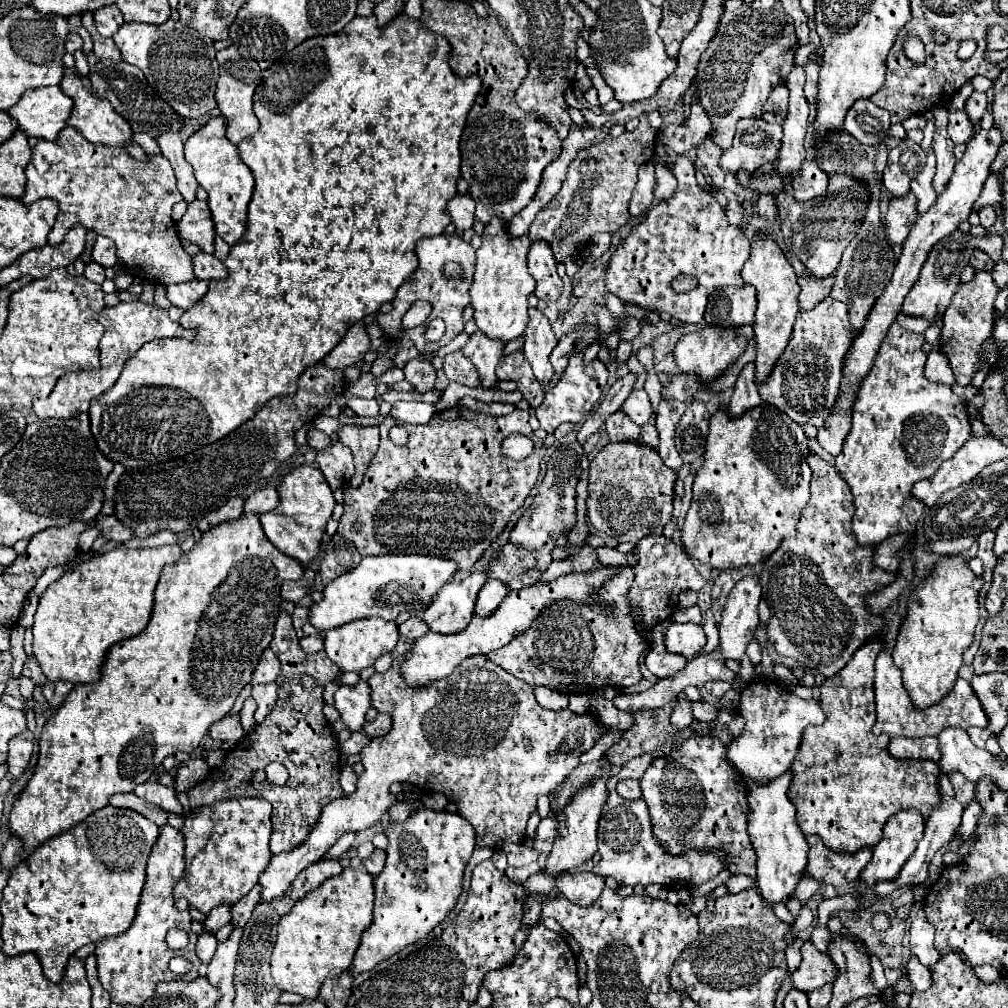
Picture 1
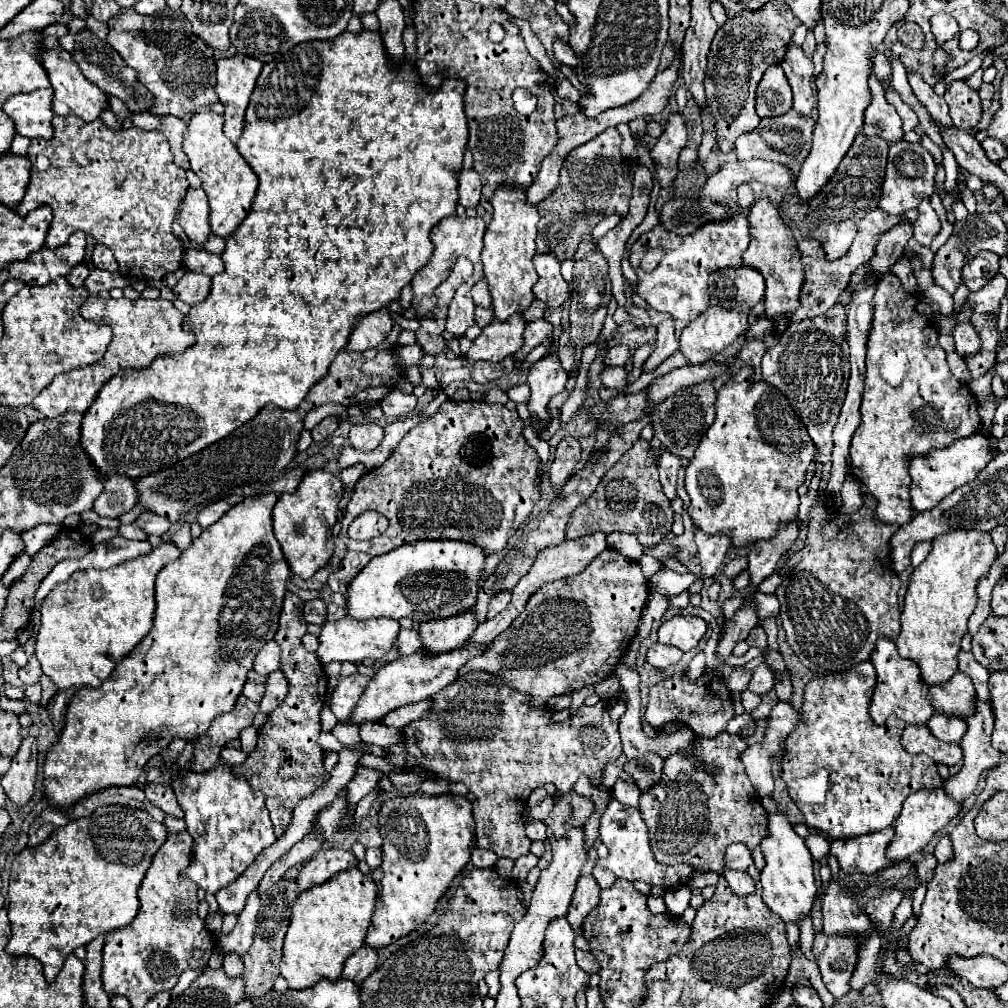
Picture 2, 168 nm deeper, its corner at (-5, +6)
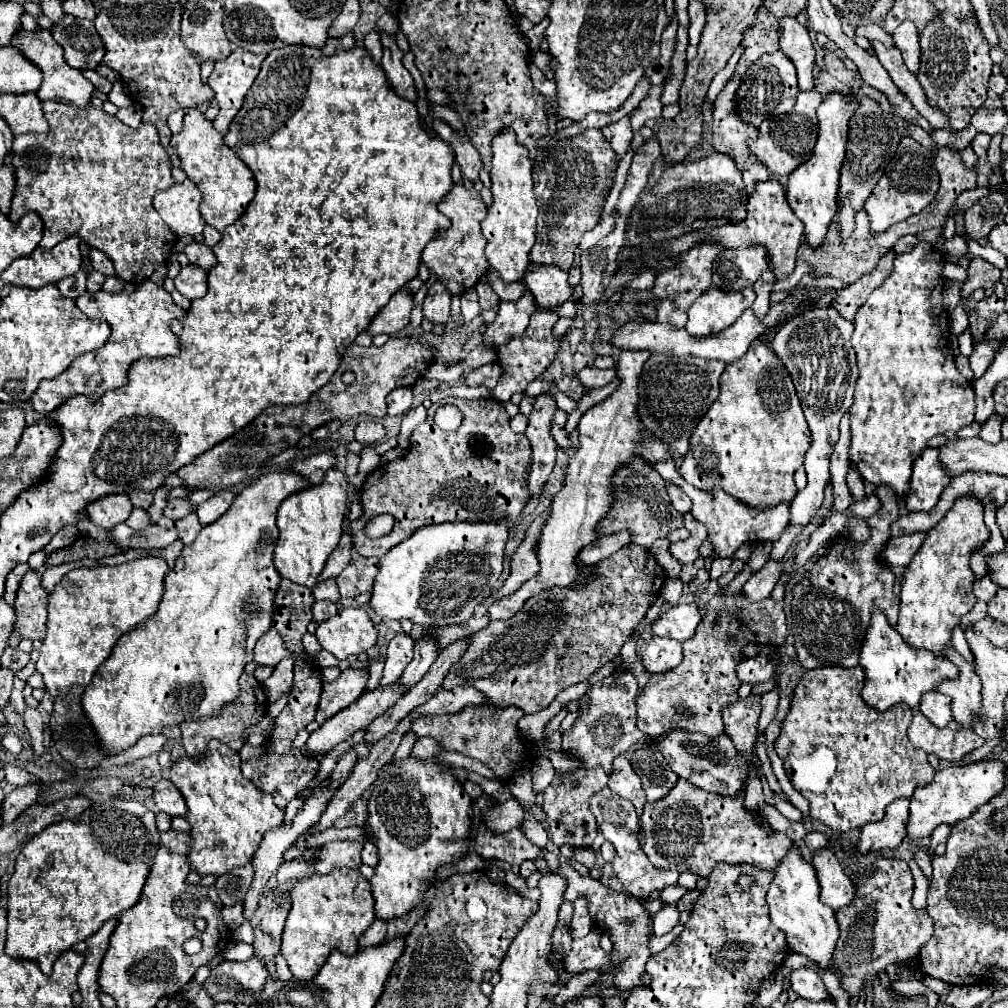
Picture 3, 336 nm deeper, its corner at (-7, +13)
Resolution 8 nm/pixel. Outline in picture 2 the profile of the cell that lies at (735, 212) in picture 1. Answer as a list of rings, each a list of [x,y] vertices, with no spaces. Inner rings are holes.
[[[748,183],[740,185],[740,187],[738,187],[738,205],[740,205],[742,209],[750,209],[752,203],[754,203],[754,191],[752,191],[752,187],[750,187]]]

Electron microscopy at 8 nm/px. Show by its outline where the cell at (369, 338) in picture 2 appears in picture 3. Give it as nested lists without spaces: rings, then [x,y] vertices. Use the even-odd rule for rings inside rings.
[[[398,290],[390,302],[372,318],[370,326],[366,332],[374,338],[378,334],[388,334],[394,336],[400,332],[404,326],[410,322],[410,312],[412,312],[412,294],[406,290]]]

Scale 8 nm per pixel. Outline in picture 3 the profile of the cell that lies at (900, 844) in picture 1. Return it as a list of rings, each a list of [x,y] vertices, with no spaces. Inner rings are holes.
[[[984,760],[968,766],[948,766],[936,772],[934,780],[918,786],[910,798],[910,816],[906,820],[906,836],[910,840],[928,838],[940,824],[956,824],[968,818],[976,808],[996,796],[1006,782],[1006,766],[998,760]]]

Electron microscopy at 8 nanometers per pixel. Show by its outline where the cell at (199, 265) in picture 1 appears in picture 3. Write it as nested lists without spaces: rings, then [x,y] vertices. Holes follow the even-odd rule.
[[[192,242],[184,248],[184,254],[188,256],[190,264],[194,266],[200,266],[204,270],[210,270],[214,264],[216,264],[216,256],[212,252],[210,246],[206,246],[204,242]]]

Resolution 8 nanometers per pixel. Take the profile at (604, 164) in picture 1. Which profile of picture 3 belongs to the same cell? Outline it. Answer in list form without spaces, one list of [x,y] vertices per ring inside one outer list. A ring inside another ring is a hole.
[[[586,130],[580,136],[574,138],[562,138],[556,142],[556,146],[550,152],[550,158],[542,158],[544,164],[540,170],[532,172],[534,178],[534,194],[538,200],[538,226],[536,226],[536,244],[530,252],[532,262],[536,264],[556,264],[560,270],[568,272],[572,262],[574,262],[574,252],[580,244],[580,238],[586,230],[592,230],[598,224],[600,210],[604,208],[604,196],[610,192],[614,184],[614,176],[618,170],[618,160],[616,152],[612,150],[610,142],[604,138],[602,130]]]

